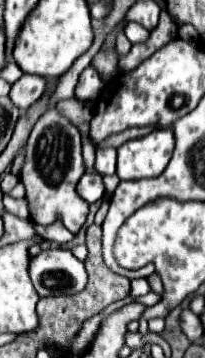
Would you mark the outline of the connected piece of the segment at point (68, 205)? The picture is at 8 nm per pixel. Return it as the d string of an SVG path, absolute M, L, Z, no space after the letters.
M55 107L45 111L35 123L27 147L25 147L25 163L21 169L21 183L25 185L25 199L29 203L31 221L39 225L51 225L57 217L61 217L63 225L77 233L89 213L89 203L81 199L75 191L81 175L85 173L85 163L81 157L81 135L75 125L67 117L63 117Z

